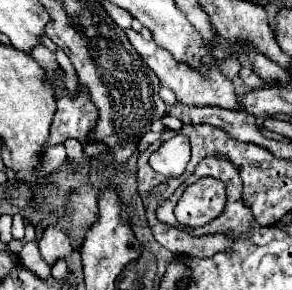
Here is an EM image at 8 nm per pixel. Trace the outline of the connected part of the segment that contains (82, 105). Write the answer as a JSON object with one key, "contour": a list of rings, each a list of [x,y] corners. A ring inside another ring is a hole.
{"contour":[[[61,67],[57,69],[55,83],[51,85],[57,97],[57,111],[45,149],[53,145],[63,145],[71,137],[81,143],[89,143],[91,131],[95,129],[95,123],[99,119],[99,109],[93,105],[89,91],[79,85],[75,95],[69,93],[65,87],[65,71]]]}

